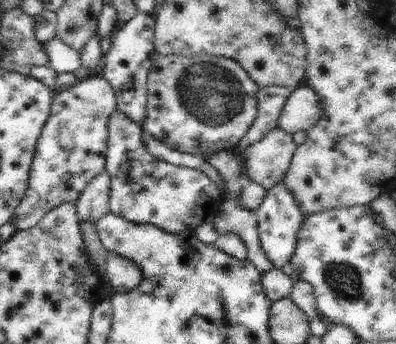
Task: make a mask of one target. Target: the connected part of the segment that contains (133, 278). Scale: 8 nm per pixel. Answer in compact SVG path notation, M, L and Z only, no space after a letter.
M108 253L106 259L106 276L108 276L109 287L114 294L125 294L136 289L144 275L140 267L136 267L129 259L124 259L116 253Z

